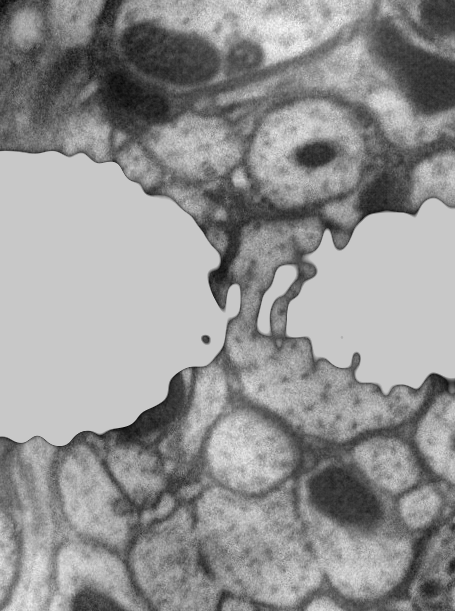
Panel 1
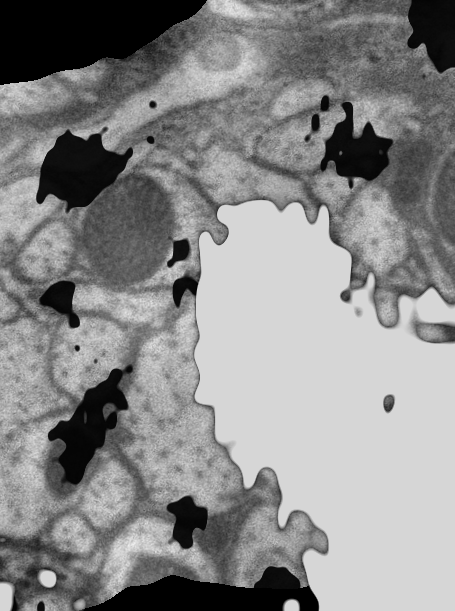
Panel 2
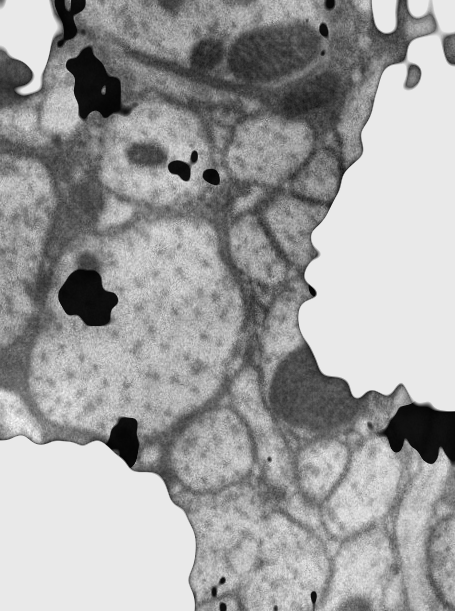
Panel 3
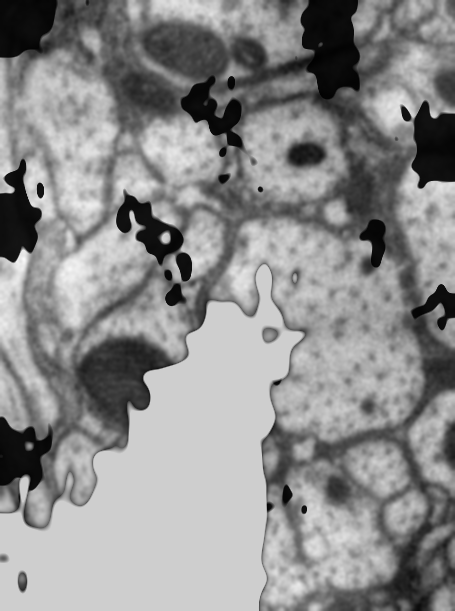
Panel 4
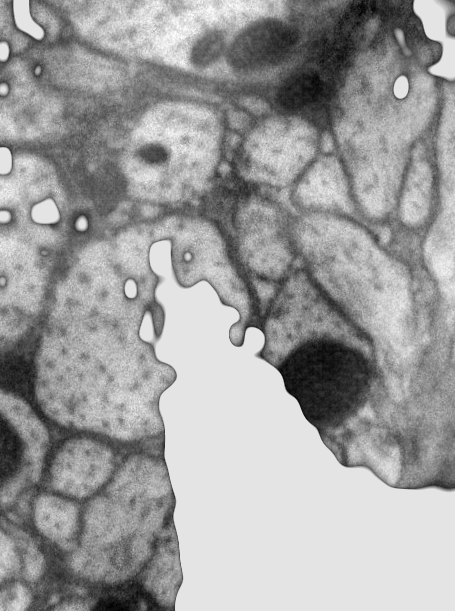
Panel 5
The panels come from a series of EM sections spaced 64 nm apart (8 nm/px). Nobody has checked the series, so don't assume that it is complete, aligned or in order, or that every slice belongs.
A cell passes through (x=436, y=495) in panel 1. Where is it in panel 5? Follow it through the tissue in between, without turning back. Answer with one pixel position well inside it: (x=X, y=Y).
(x=55, y=519)

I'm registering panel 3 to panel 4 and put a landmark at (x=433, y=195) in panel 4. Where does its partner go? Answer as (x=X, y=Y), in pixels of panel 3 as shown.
(x=21, y=195)

